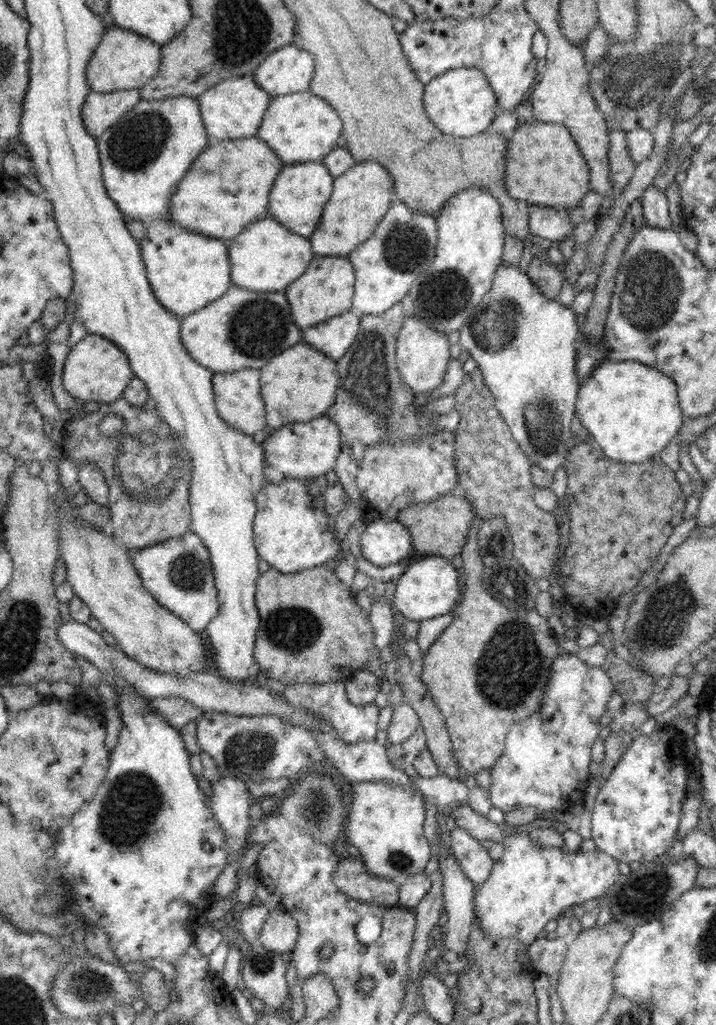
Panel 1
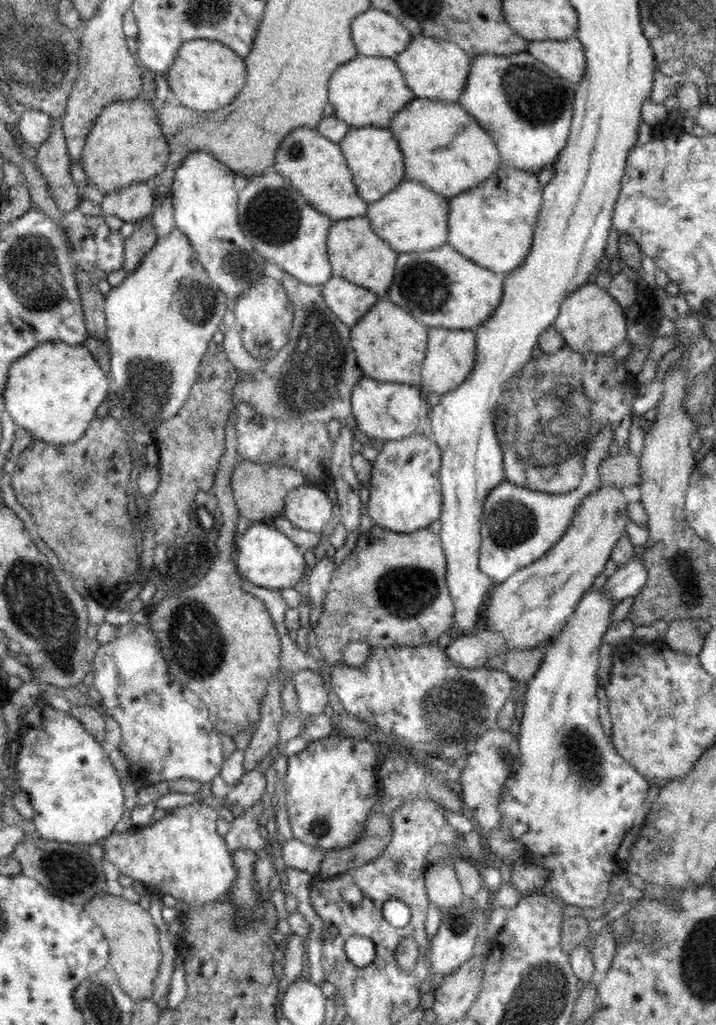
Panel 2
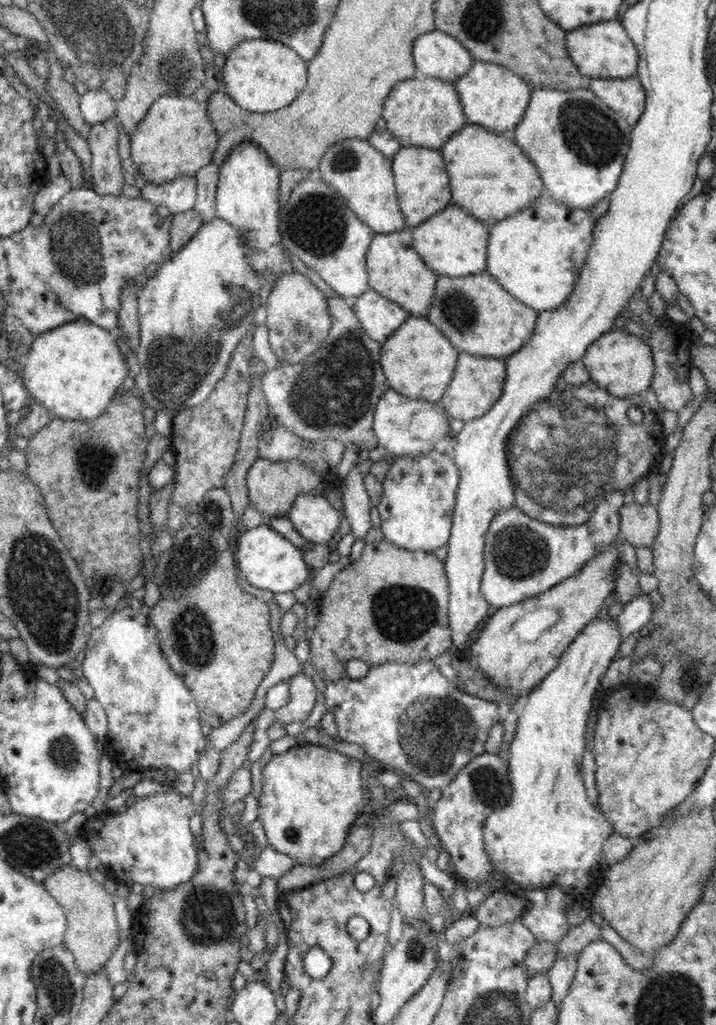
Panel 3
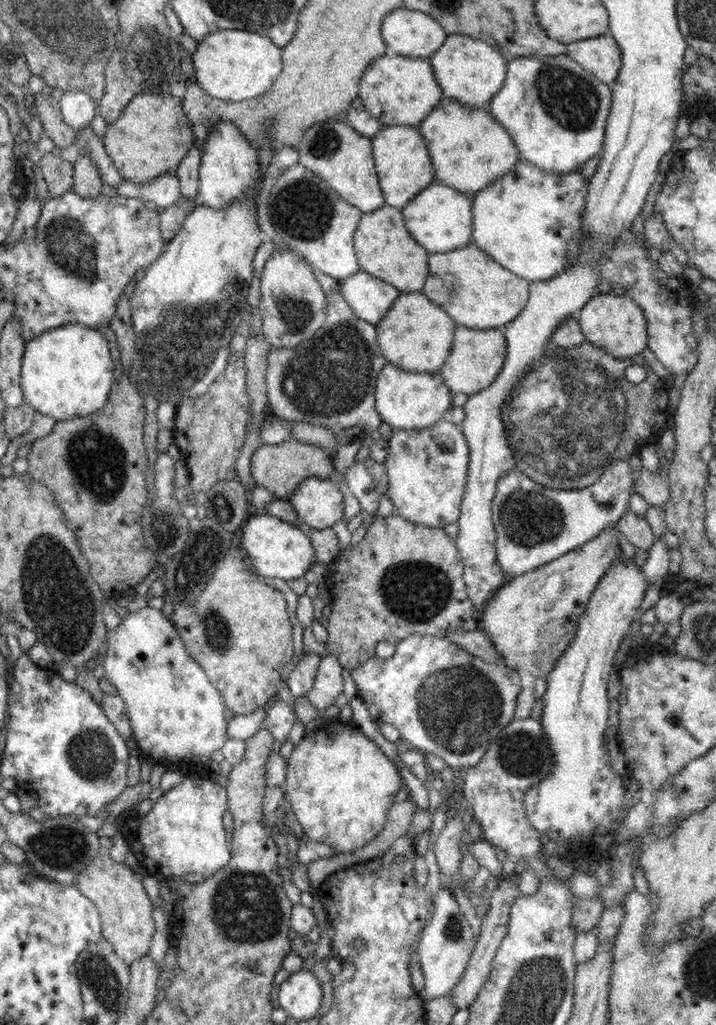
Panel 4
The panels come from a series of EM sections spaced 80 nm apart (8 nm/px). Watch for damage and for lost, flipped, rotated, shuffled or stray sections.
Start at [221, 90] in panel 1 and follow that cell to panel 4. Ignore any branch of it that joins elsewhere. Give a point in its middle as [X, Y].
[469, 72]

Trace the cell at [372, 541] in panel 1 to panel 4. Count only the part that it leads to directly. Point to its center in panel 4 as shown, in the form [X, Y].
[319, 504]

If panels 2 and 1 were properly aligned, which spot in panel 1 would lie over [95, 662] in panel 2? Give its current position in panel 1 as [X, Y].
[612, 682]

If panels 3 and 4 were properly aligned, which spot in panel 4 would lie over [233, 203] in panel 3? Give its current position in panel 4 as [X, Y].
[220, 194]

